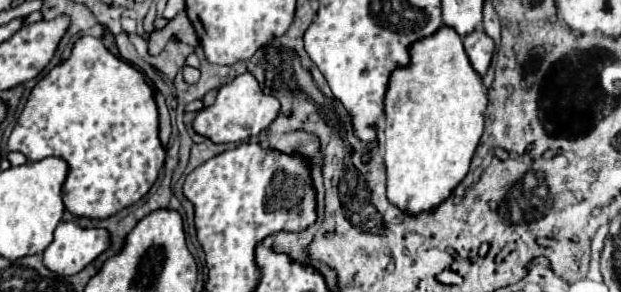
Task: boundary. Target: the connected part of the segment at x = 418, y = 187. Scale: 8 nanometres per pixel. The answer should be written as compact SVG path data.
M443 25L433 35L421 37L409 47L411 61L407 67L397 67L385 93L385 165L387 165L387 197L393 205L409 213L431 211L441 199L449 197L453 187L467 175L469 161L483 133L487 93L481 75L473 69L463 39L457 31Z

